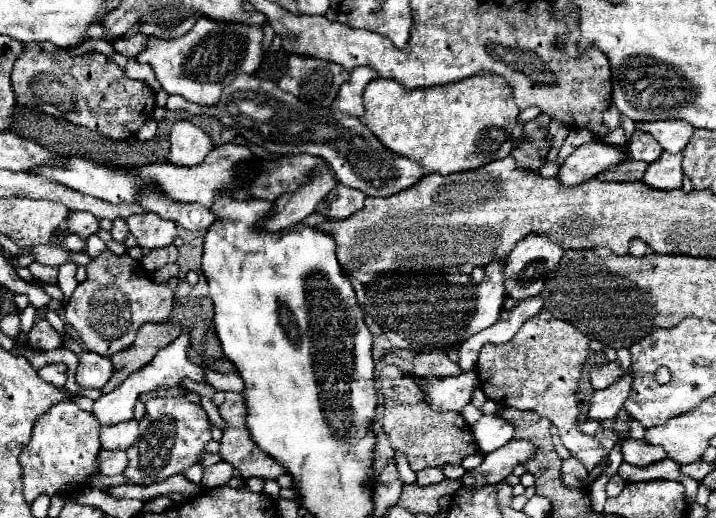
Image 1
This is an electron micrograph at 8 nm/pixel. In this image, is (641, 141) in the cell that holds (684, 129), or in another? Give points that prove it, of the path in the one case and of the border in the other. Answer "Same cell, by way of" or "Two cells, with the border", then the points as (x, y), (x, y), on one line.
Two cells, with the border (636, 128), (650, 133), (654, 139), (658, 140), (663, 150)

